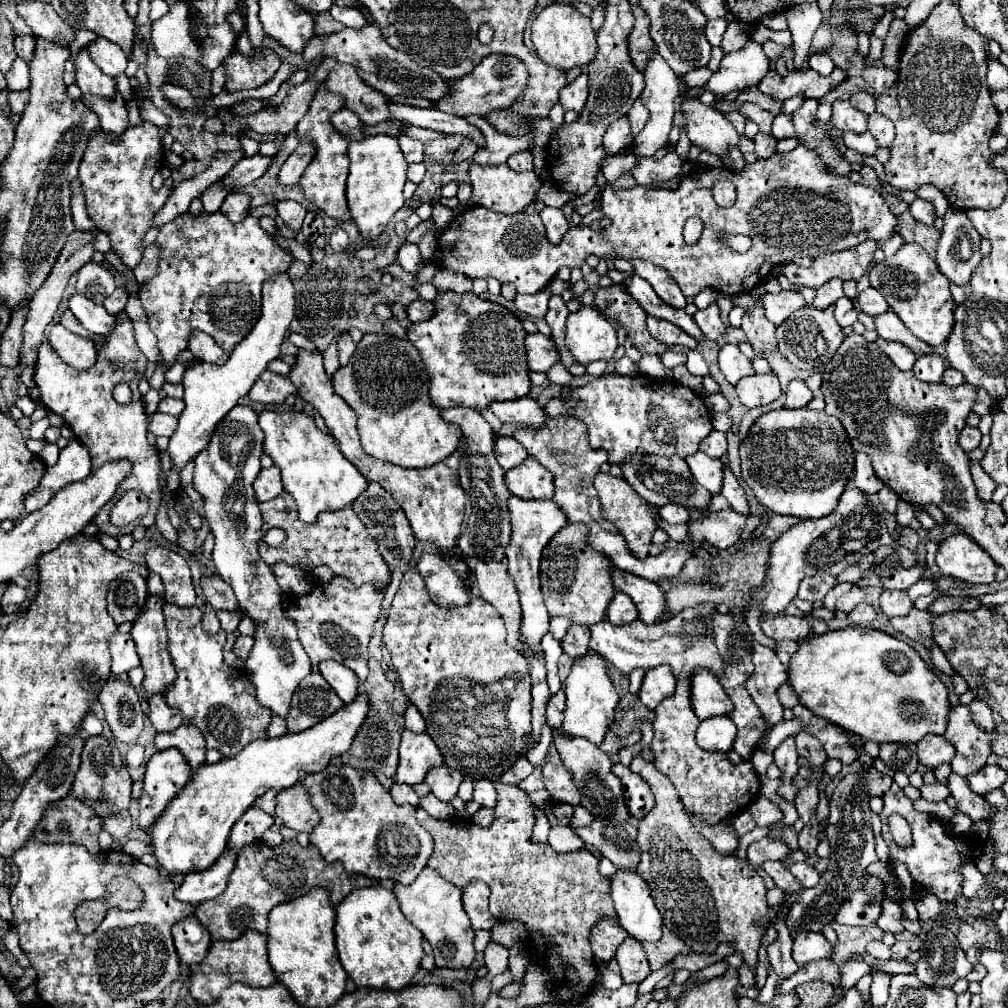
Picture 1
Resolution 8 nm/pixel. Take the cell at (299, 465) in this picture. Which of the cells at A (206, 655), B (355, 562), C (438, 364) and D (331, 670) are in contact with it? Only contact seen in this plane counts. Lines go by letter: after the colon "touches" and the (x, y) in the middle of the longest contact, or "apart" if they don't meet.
A: apart
B: touches (318, 516)
C: apart
D: apart

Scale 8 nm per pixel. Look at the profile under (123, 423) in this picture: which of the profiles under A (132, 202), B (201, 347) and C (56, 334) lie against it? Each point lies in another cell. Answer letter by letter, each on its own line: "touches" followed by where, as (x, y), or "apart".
A: apart
B: apart
C: touches (71, 365)

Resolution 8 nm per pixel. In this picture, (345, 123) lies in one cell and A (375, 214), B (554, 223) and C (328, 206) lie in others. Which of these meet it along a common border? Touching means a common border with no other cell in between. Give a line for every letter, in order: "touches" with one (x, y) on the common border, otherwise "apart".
A: touches (357, 140)
B: apart
C: touches (332, 123)

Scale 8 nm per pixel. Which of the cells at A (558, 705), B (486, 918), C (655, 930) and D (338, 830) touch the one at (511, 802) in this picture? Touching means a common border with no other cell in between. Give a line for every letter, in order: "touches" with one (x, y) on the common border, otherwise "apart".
A: apart
B: touches (489, 895)
C: touches (611, 899)
D: touches (426, 831)

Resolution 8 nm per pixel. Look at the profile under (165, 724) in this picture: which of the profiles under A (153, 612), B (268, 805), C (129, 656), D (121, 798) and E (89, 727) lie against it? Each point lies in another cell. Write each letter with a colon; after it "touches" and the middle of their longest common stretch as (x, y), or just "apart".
A: touches (155, 695)
B: apart
C: apart
D: apart
E: apart

